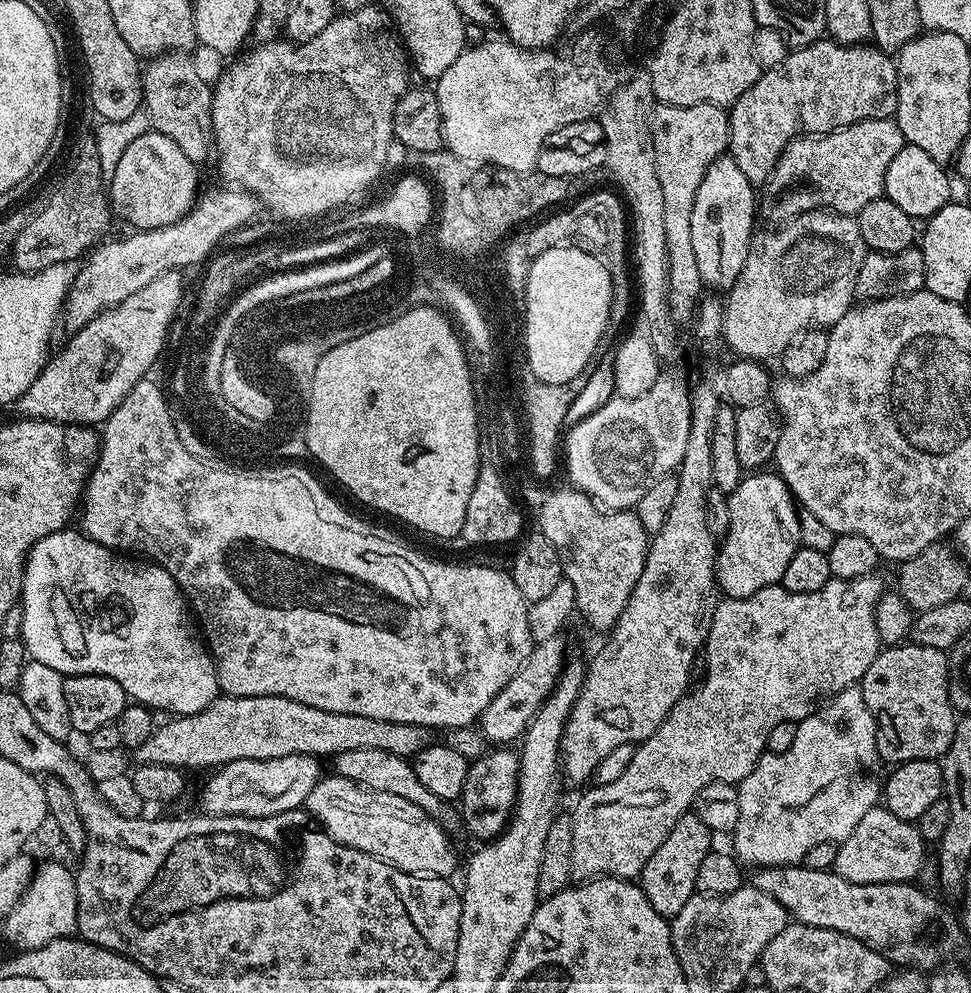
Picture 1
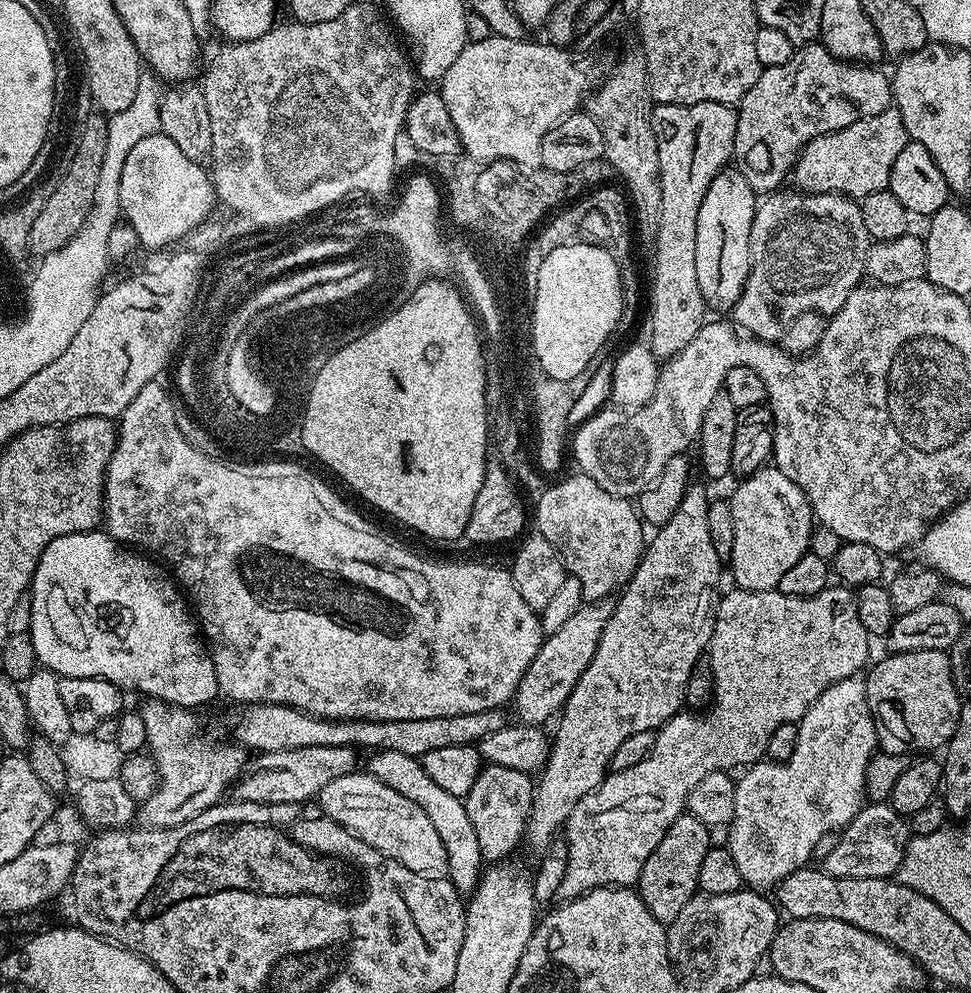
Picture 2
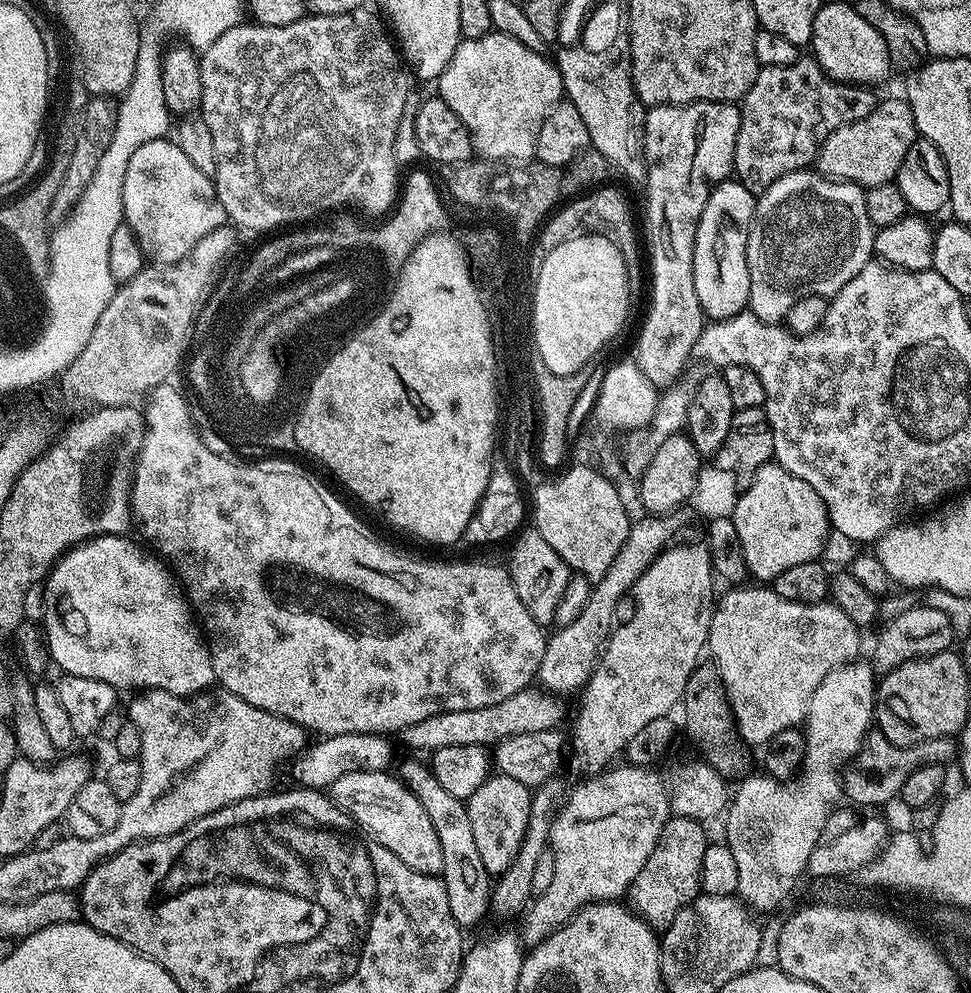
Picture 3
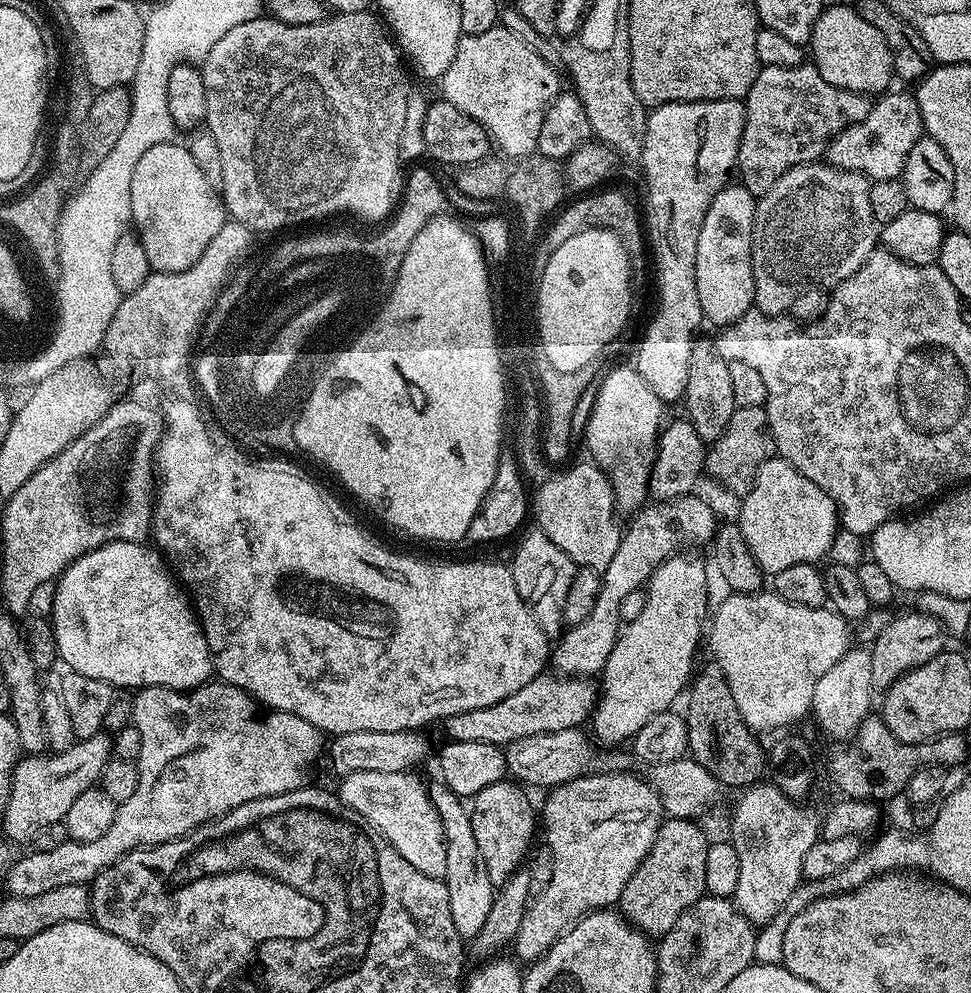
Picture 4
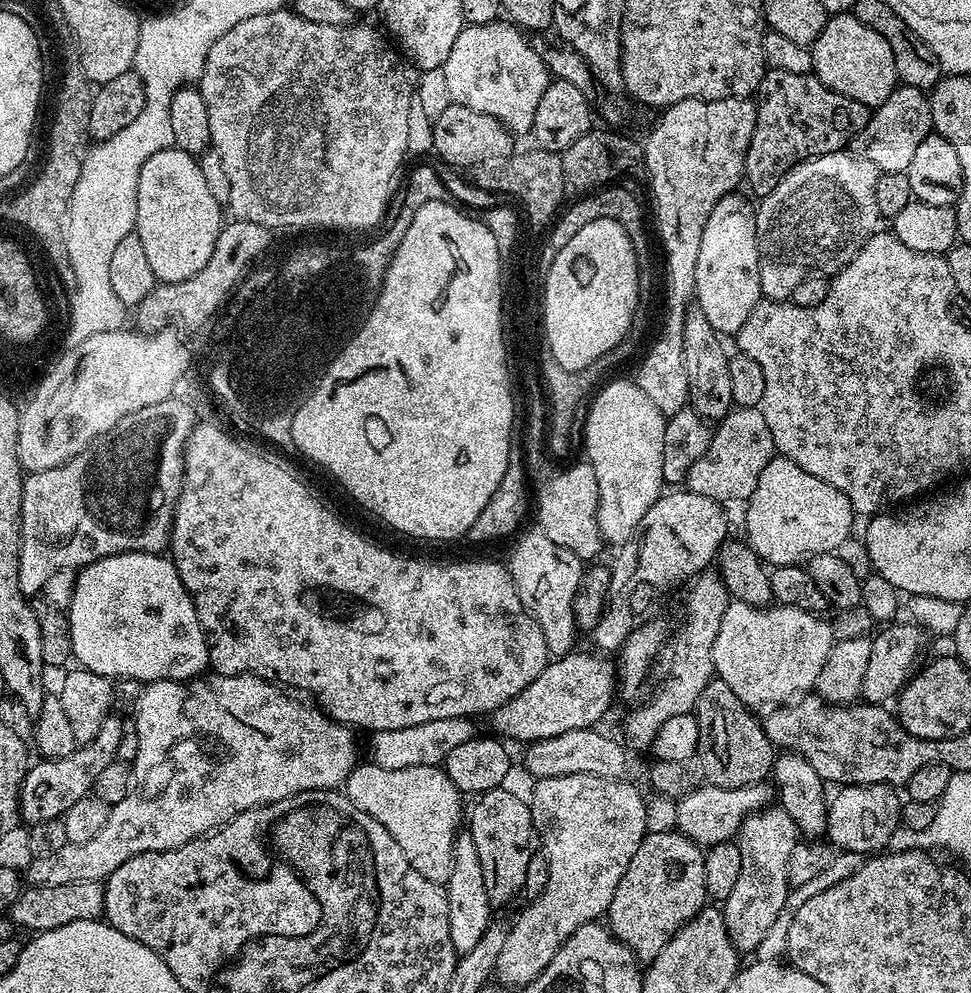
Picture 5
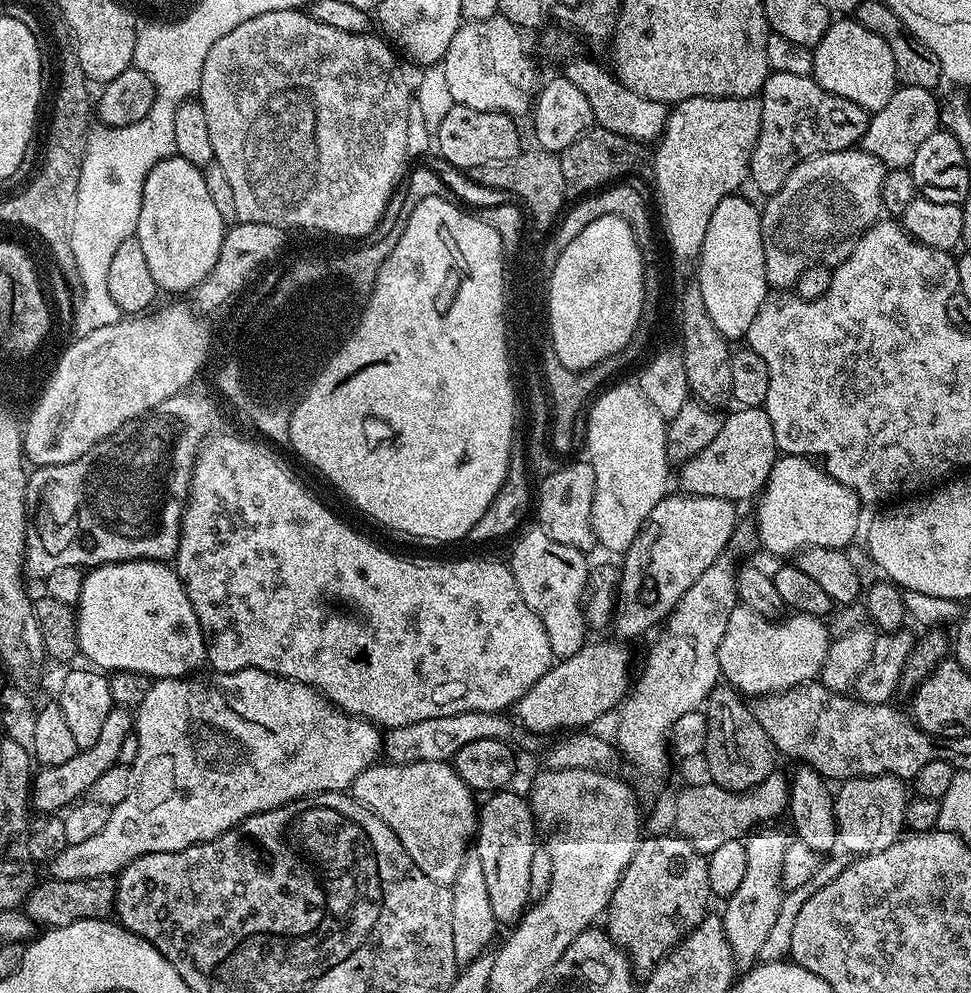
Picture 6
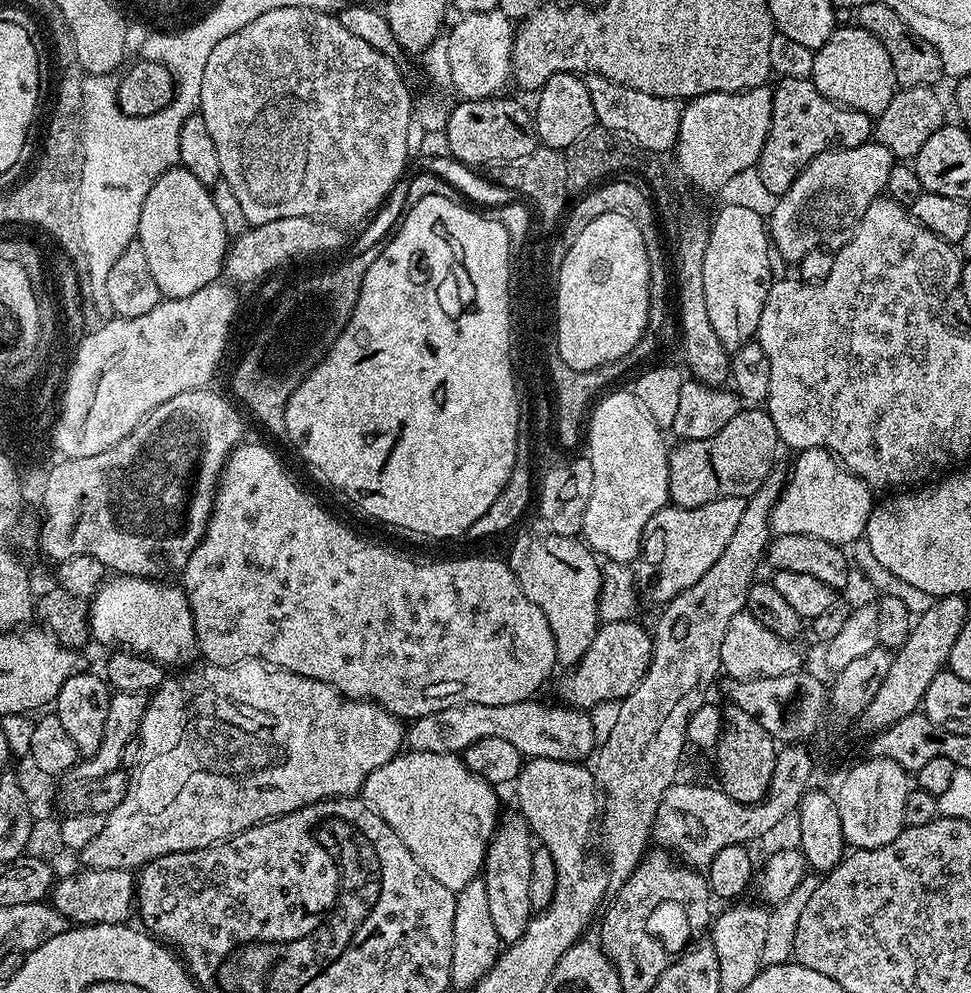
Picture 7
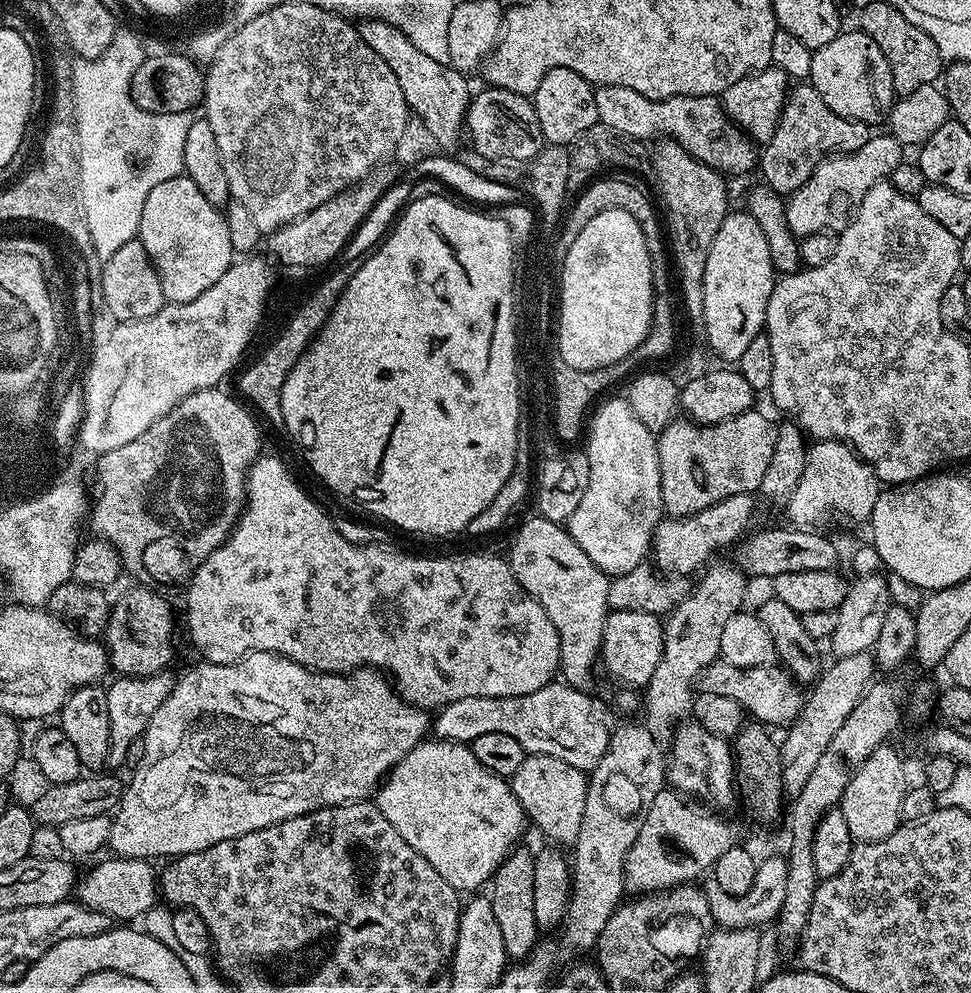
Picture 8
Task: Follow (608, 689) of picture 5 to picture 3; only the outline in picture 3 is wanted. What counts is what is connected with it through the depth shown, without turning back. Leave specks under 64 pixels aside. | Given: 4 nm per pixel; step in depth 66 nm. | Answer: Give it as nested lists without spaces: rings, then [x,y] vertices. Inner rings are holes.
[[[529,686],[523,688],[518,694],[510,694],[510,698],[505,698],[503,702],[494,702],[494,706],[482,706],[478,710],[450,710],[449,712],[439,712],[430,718],[422,718],[422,722],[414,722],[414,726],[406,726],[398,734],[398,740],[401,740],[408,748],[413,748],[413,753],[431,754],[438,750],[443,750],[445,746],[482,746],[488,748],[502,738],[510,738],[514,734],[524,734],[530,730],[546,730],[547,728],[556,728],[559,720],[563,718],[564,712],[560,709],[559,699]]]

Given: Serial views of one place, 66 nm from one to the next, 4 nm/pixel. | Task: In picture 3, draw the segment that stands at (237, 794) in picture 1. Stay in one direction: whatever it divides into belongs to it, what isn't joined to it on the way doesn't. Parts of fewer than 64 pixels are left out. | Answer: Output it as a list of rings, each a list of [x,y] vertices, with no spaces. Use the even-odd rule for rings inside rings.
[[[355,732],[317,739],[317,744],[309,743],[304,751],[291,761],[292,776],[299,787],[328,790],[334,782],[338,782],[338,778],[343,778],[346,774],[389,771],[393,764],[392,744],[388,740],[391,739],[379,732]]]

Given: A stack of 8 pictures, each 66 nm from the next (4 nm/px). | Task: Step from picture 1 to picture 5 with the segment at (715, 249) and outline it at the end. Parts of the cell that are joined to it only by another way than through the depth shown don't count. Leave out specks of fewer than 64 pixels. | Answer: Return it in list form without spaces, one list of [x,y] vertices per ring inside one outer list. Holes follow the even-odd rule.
[[[729,194],[710,210],[702,230],[702,246],[698,246],[695,307],[706,314],[714,330],[721,334],[735,334],[761,303],[758,278],[758,242],[756,241],[756,208],[748,205],[740,194]]]

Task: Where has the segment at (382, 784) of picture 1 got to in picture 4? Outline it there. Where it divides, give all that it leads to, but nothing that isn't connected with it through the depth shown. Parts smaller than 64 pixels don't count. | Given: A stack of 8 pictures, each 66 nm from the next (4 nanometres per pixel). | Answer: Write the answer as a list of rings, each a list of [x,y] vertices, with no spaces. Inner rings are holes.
[[[436,782],[436,785],[428,788],[428,797],[432,799],[434,810],[442,822],[442,834],[446,842],[446,874],[443,881],[450,898],[450,918],[454,918],[454,930],[458,930],[460,937],[471,942],[476,939],[478,930],[482,930],[490,915],[494,886],[486,871],[486,862],[478,851],[469,805],[442,782]]]

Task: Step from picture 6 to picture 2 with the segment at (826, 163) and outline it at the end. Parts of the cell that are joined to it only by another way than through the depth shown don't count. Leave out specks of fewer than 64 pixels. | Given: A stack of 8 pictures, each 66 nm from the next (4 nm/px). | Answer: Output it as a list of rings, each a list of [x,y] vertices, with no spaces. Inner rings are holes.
[[[777,190],[765,195],[756,205],[754,222],[750,226],[750,274],[730,313],[737,329],[769,342],[783,341],[785,328],[794,322],[794,318],[798,318],[798,314],[818,312],[830,318],[842,310],[846,298],[850,298],[850,294],[861,287],[865,279],[864,263],[870,243],[868,231],[862,222],[862,210],[852,197],[842,196],[838,192],[784,191]]]

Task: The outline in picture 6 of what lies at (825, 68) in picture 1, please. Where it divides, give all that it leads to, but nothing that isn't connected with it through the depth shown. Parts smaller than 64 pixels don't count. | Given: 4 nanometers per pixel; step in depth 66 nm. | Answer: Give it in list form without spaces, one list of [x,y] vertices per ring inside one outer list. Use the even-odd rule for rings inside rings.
[[[772,72],[760,89],[758,99],[762,106],[762,122],[748,174],[750,184],[764,192],[765,197],[773,196],[784,185],[794,166],[803,160],[855,148],[868,129],[870,113],[866,109],[822,90],[811,75]]]

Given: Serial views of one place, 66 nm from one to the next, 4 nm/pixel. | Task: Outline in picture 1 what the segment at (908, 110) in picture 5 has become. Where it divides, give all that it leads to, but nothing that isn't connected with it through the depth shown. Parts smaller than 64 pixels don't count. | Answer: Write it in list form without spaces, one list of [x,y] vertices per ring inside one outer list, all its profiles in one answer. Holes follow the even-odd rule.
[[[892,118],[854,122],[837,132],[818,136],[797,136],[784,147],[775,170],[762,185],[758,196],[759,219],[787,222],[804,212],[817,210],[855,217],[862,206],[884,195],[886,170],[890,170],[894,154],[904,145],[902,130],[898,130]]]

